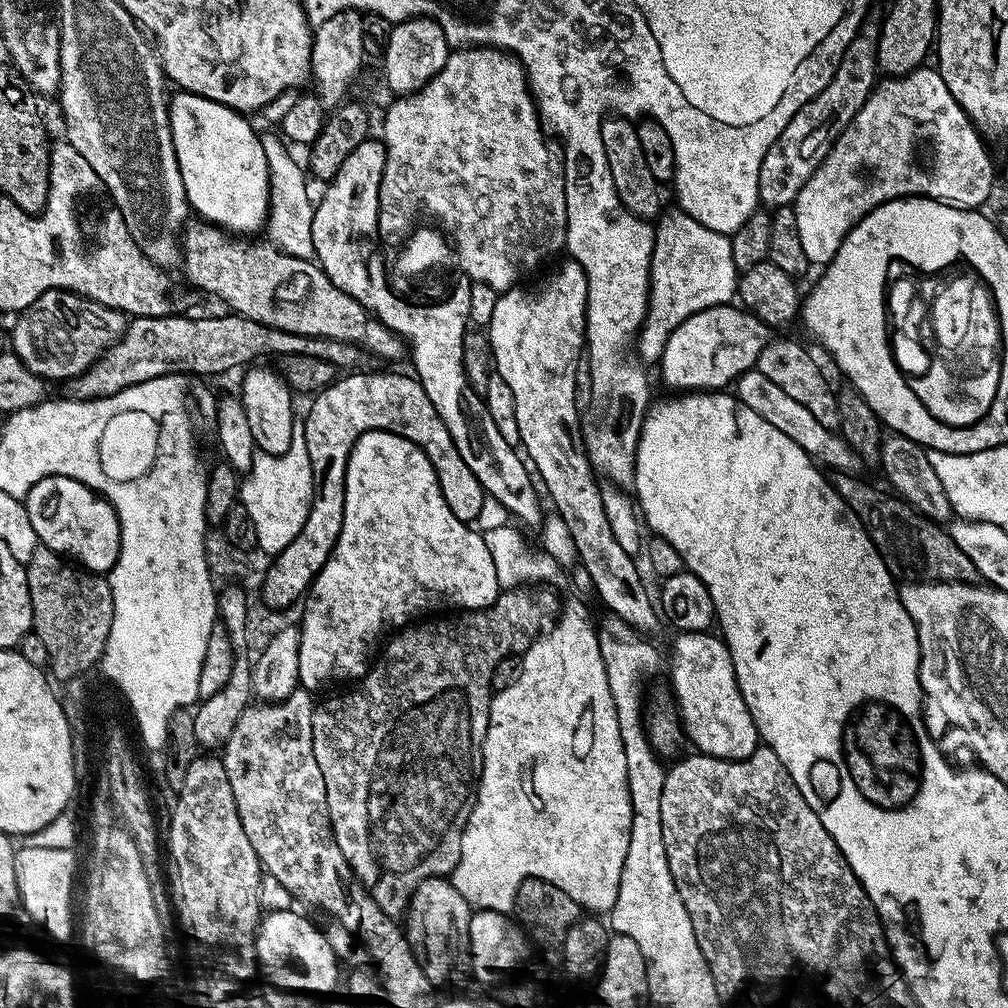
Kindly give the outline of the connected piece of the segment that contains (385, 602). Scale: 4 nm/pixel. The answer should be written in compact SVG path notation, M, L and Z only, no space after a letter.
M394 432L362 433L344 471L344 517L338 542L302 600L304 617L298 621L299 687L315 690L339 680L359 681L373 663L380 636L387 637L393 630L413 623L431 613L431 608L471 610L494 603L502 591L502 572L496 569L496 560L483 538L475 527L454 518L454 510L442 498L434 466L417 444Z

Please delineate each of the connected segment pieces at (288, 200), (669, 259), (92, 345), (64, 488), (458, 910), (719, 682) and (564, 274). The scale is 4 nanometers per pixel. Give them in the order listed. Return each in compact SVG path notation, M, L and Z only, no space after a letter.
M265 135L262 140L268 167L267 239L275 244L281 252L290 254L294 258L315 261L316 251L314 250L314 230L312 229L314 200L308 197L308 184L304 181L306 172L301 161L299 164L288 153L289 145L279 135L276 136L267 137Z
M672 206L668 216L667 212L661 215L655 225L651 277L646 288L646 295L648 312L644 316L644 323L640 325L640 331L634 341L634 348L635 351L640 351L639 359L641 361L656 362L659 361L670 334L675 328L682 326L682 322L686 322L686 318L719 304L733 303L737 299L738 269L734 266L731 239L718 230L710 230L710 226L702 226L702 222L690 218L686 213L681 212L679 207Z
M60 288L42 294L15 320L11 351L30 371L57 382L71 380L85 372L124 333L126 327L124 313Z
M47 476L29 490L26 503L30 526L34 526L41 545L73 561L81 560L80 564L89 572L111 573L120 553L120 523L116 511L103 496L74 478Z
M432 876L414 890L406 913L406 935L417 949L424 948L424 952L421 949L416 952L416 961L432 985L441 986L451 982L456 955L460 951L463 953L468 946L468 927L472 914L473 909L466 898L458 894L451 879Z
M711 631L680 632L677 637L672 644L672 688L676 691L675 707L678 709L687 743L692 743L697 753L706 756L717 756L723 760L750 758L750 754L754 754L761 743L760 732L754 726L754 718L750 718L750 710L740 693L728 645Z
M564 258L564 261L545 280L540 280L529 288L524 287L509 288L508 291L499 293L497 301L494 302L493 317L490 318L486 331L488 341L492 344L495 375L500 376L506 382L506 386L510 386L510 394L514 394L520 444L526 456L528 451L527 459L535 475L537 477L540 475L544 479L544 488L552 499L551 507L565 520L567 529L574 538L576 555L579 563L584 565L587 573L593 578L595 595L600 596L601 602L608 607L605 609L611 615L622 618L632 628L647 630L652 624L653 601L651 604L646 597L640 596L644 580L636 569L637 561L622 550L610 522L607 521L600 493L601 485L598 483L597 473L588 461L588 454L584 450L580 434L582 412L579 407L576 409L576 363L579 360L581 363L582 349L586 344L584 315L588 297L588 275L583 272L578 261Z

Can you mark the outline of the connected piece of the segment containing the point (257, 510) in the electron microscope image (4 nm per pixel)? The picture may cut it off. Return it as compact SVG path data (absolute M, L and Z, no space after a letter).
M293 423L290 450L286 450L286 454L271 456L259 450L253 452L252 464L243 477L238 500L246 506L250 512L250 519L254 522L257 535L256 548L264 551L268 558L275 558L282 550L286 550L286 546L290 546L290 542L294 542L294 538L298 538L298 530L302 530L302 522L306 522L312 501L312 467L310 454L306 454L303 423Z

